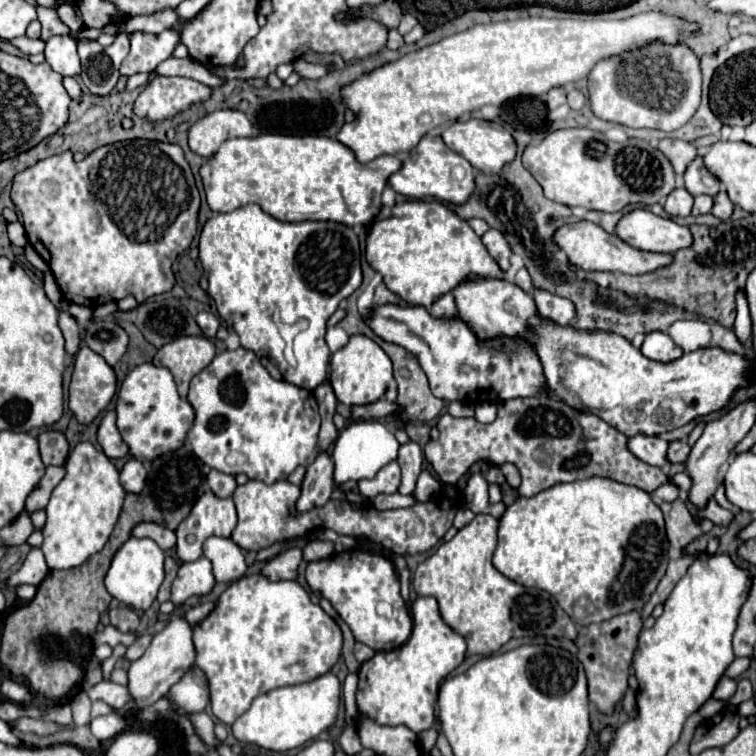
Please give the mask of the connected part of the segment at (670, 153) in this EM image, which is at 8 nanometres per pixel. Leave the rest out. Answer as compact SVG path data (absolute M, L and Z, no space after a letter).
M664 138L664 140L660 140L658 150L672 162L678 178L684 174L686 166L688 166L688 164L694 160L694 156L698 154L696 148L694 148L690 142L686 142L686 140L676 140L676 138Z

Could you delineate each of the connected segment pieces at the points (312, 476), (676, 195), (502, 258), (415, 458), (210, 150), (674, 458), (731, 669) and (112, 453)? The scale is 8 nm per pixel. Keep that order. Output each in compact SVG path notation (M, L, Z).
M326 452L318 454L316 460L306 470L306 478L302 482L302 494L296 502L296 514L304 514L312 508L324 506L330 500L330 494L334 490L332 472L334 472L332 458Z
M676 188L668 194L664 210L668 212L668 216L688 216L692 210L692 202L694 196L686 188Z
M488 230L484 236L482 236L482 242L488 250L488 254L496 260L496 264L500 266L502 272L506 272L510 268L510 256L512 256L512 250L508 248L508 242L504 240L502 232L496 232L496 230Z
M408 442L408 444L400 446L400 452L398 452L396 460L402 468L402 482L400 482L398 492L400 494L412 494L414 488L416 488L416 480L422 472L424 454L422 454L422 450L416 442Z
M216 110L208 116L200 118L196 124L192 124L188 132L188 144L192 152L210 158L224 140L228 138L240 138L240 136L252 136L254 128L250 120L240 110Z
M670 442L670 448L668 448L668 458L670 462L684 462L688 458L688 452L690 452L690 446L686 442Z
M748 657L735 658L732 664L728 666L725 675L731 678L737 678L737 676L744 673L750 666L751 659Z
M106 412L106 416L100 420L98 426L98 444L102 446L104 454L108 458L122 458L128 454L128 446L120 438L120 432L116 428L116 414Z

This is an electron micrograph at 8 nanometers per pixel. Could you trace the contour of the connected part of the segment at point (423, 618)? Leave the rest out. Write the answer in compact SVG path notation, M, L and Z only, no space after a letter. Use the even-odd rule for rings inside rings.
M418 596L414 600L412 618L414 630L406 644L388 652L376 652L372 660L362 664L364 668L360 668L358 672L360 682L356 690L356 708L360 720L370 718L382 726L404 724L414 732L422 732L434 726L438 688L446 674L462 664L466 642L460 634L444 624L438 612L438 604L430 596Z

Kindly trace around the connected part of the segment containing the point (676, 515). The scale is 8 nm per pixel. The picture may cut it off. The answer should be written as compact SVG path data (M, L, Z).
M678 498L674 502L662 502L660 508L664 512L668 540L678 550L686 548L698 536L708 534L714 526L710 520L700 520L700 524L696 524L696 518L688 512L682 498Z

